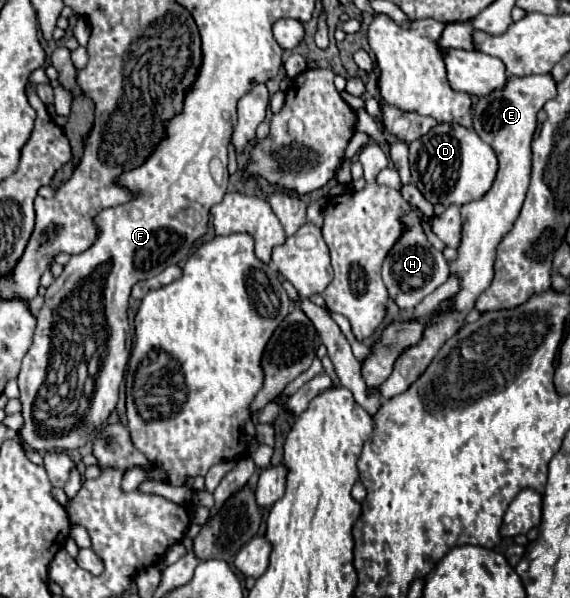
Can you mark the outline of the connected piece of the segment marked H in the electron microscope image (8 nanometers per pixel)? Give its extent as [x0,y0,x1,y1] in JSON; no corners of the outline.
[383,211,449,311]

